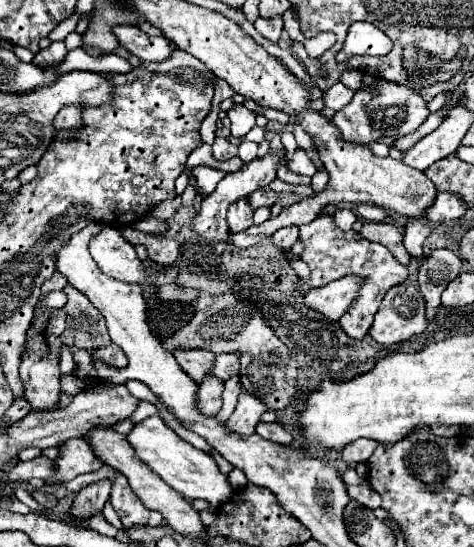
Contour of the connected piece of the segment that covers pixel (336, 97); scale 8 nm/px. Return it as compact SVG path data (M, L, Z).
M336 83L334 87L330 87L330 89L322 95L326 107L330 107L330 109L334 109L334 111L340 111L344 105L348 105L352 97L354 97L354 91L346 89L342 83Z

